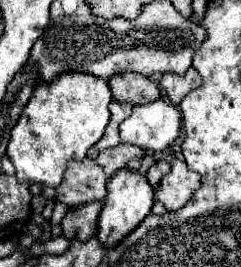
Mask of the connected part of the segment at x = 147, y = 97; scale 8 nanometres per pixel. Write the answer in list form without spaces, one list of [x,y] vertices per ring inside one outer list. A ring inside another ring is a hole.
[[[122,73],[112,77],[110,89],[116,101],[120,103],[130,103],[130,105],[144,105],[150,101],[156,101],[162,97],[162,91],[156,81],[152,81],[146,75],[138,73]]]

